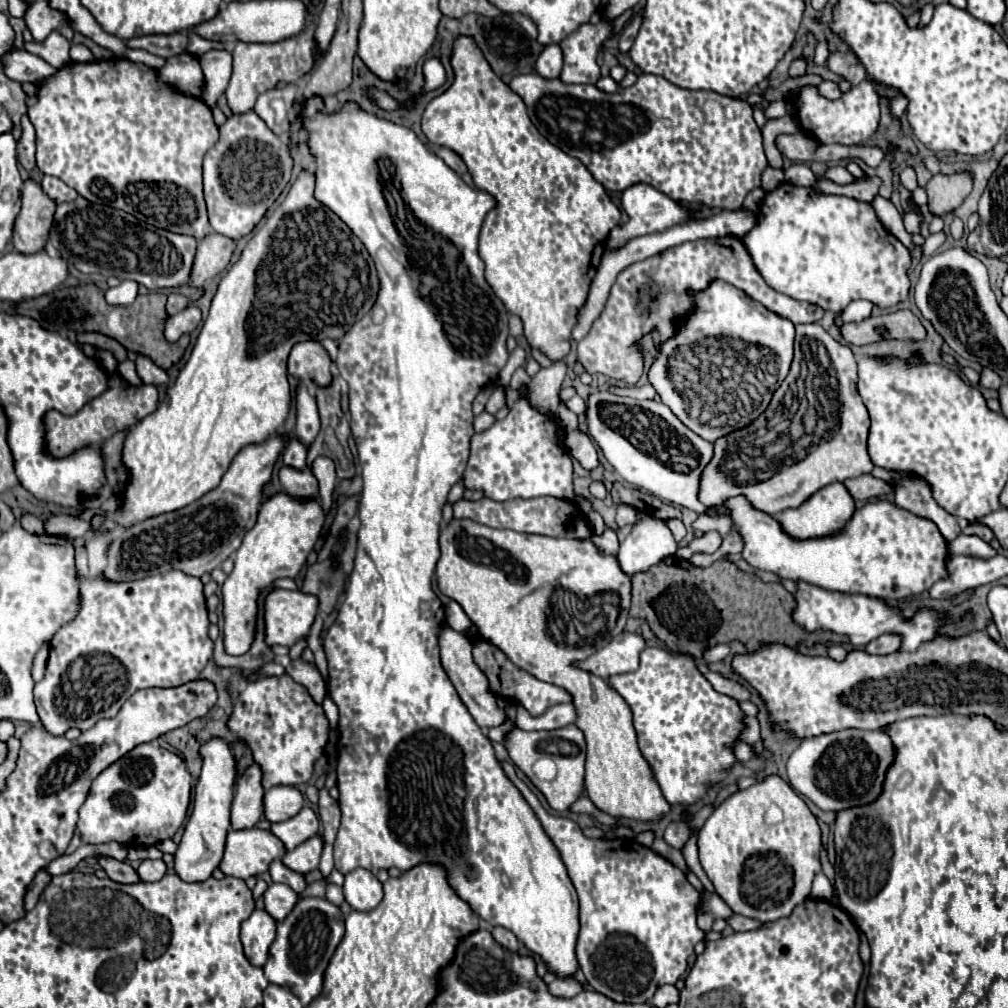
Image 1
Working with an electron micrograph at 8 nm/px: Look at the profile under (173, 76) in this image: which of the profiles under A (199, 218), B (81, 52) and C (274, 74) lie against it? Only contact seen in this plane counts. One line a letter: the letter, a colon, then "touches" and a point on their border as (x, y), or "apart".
A: touches (174, 87)
B: apart
C: apart

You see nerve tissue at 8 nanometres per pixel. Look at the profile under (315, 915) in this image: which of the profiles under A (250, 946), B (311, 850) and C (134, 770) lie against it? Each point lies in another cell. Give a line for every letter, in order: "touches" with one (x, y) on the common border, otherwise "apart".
A: touches (270, 945)
B: apart
C: apart

